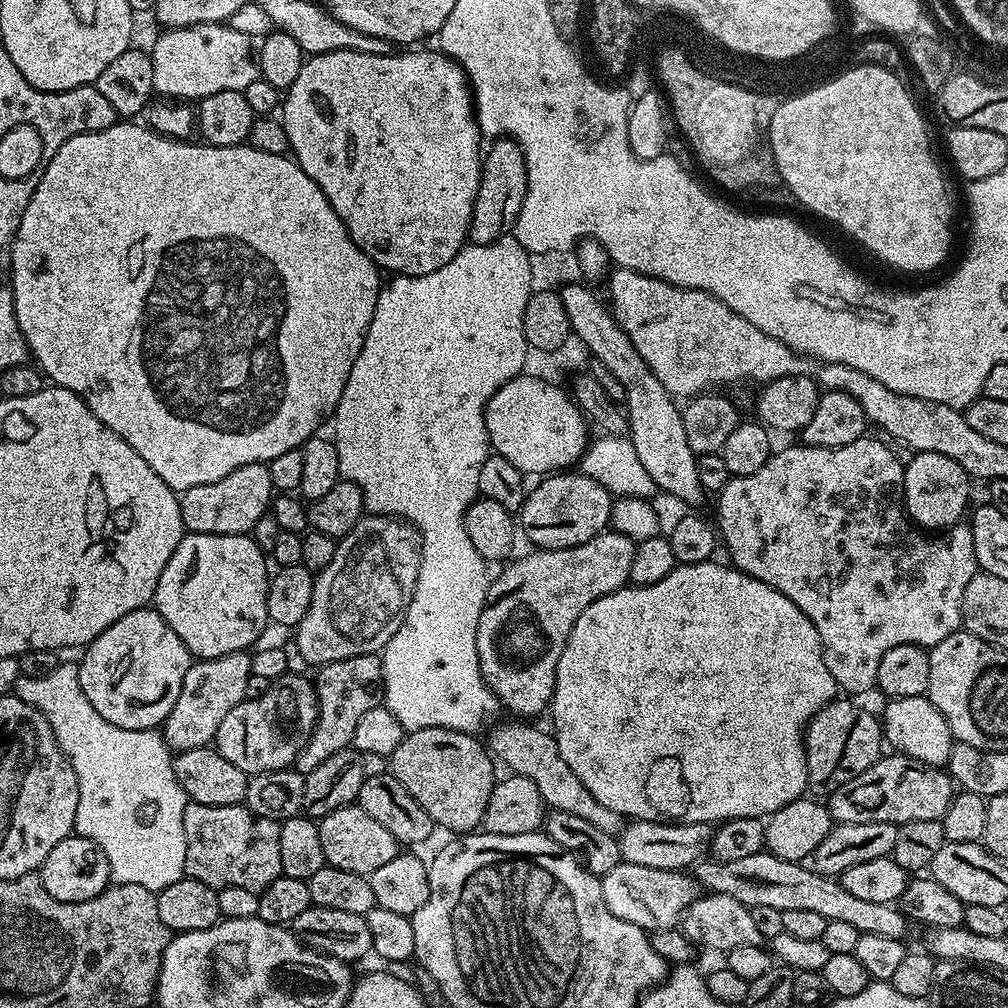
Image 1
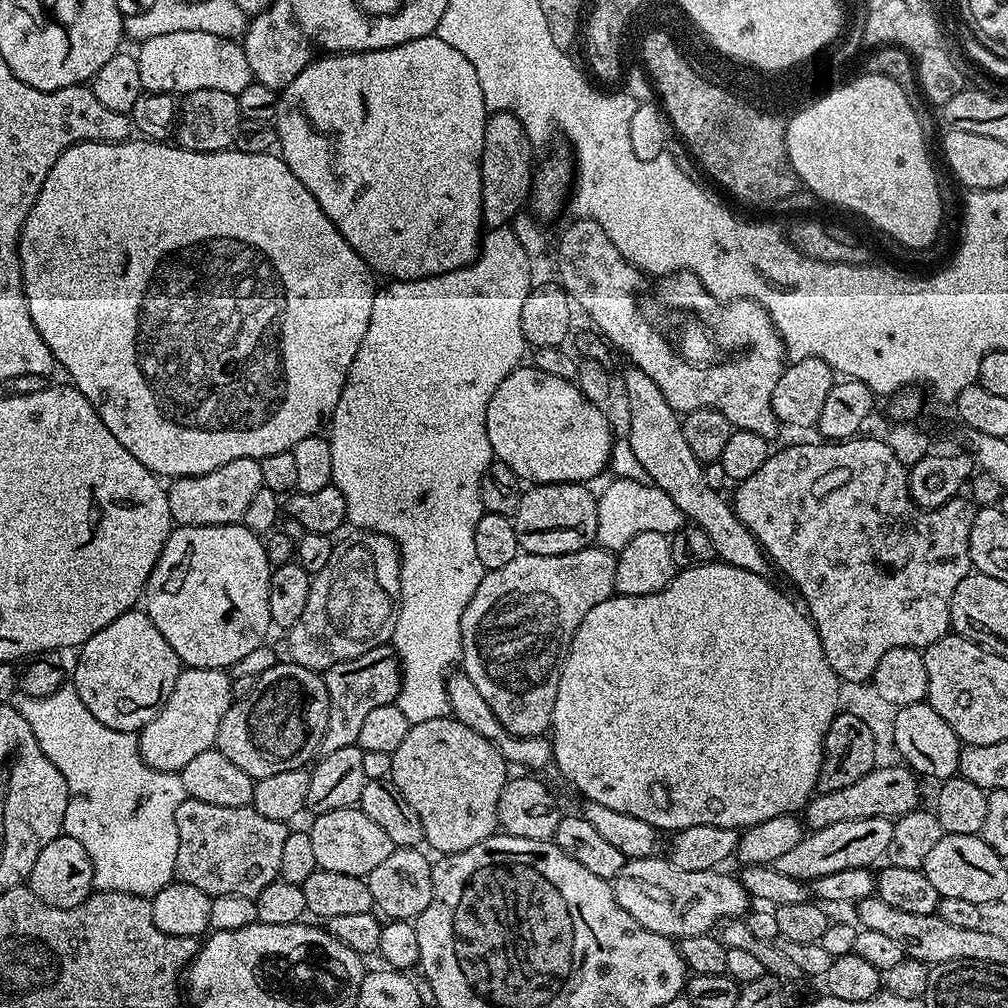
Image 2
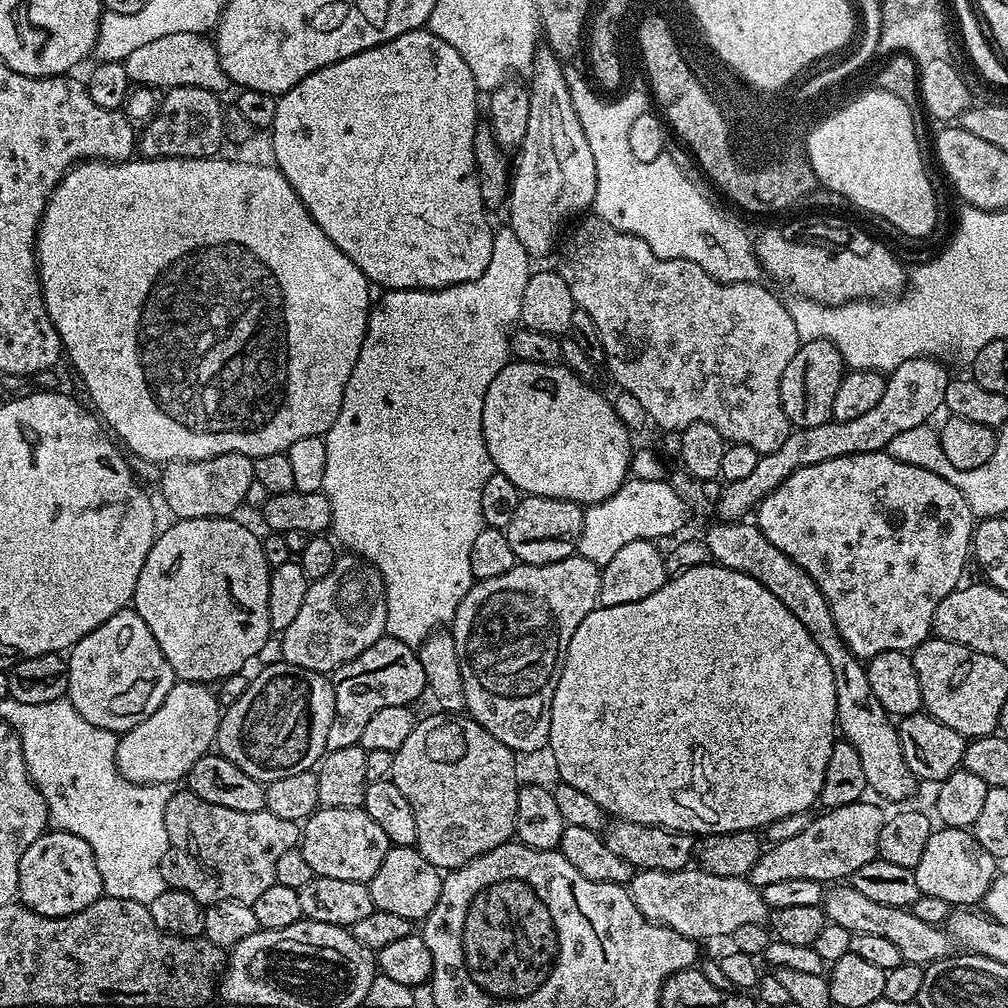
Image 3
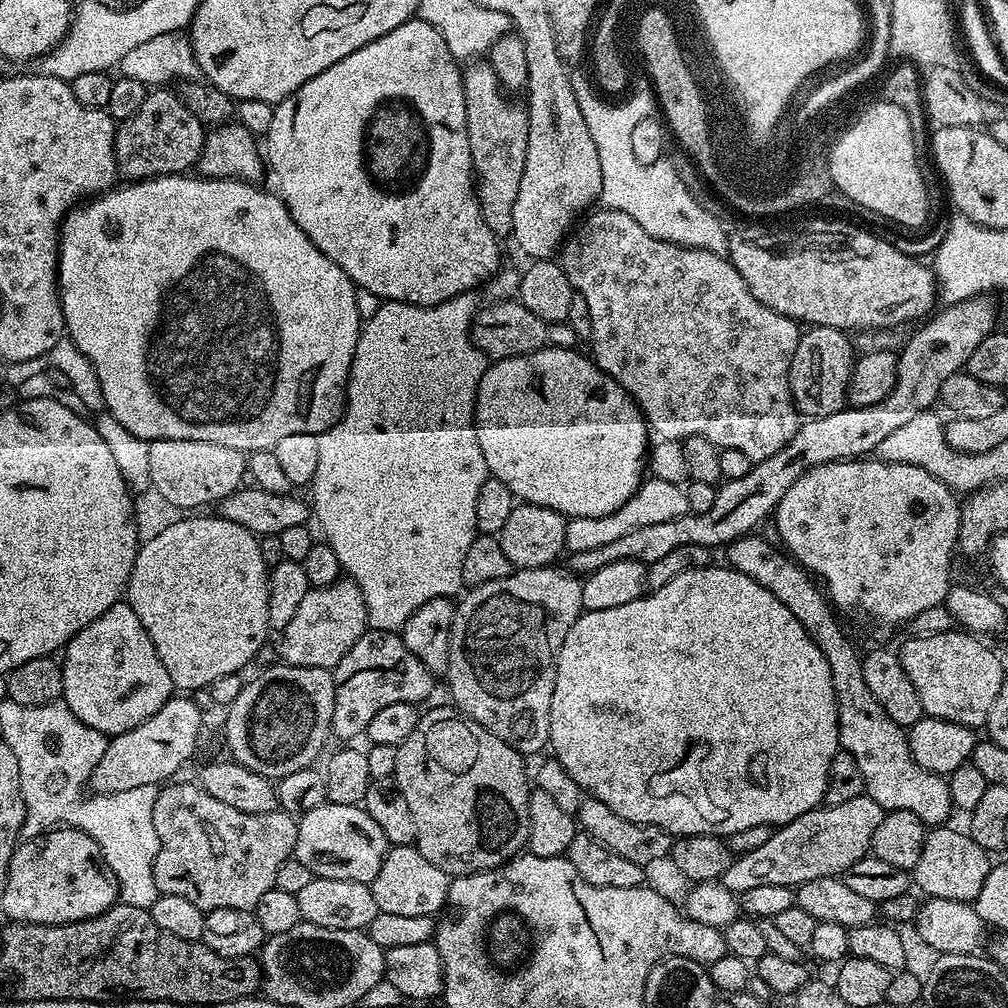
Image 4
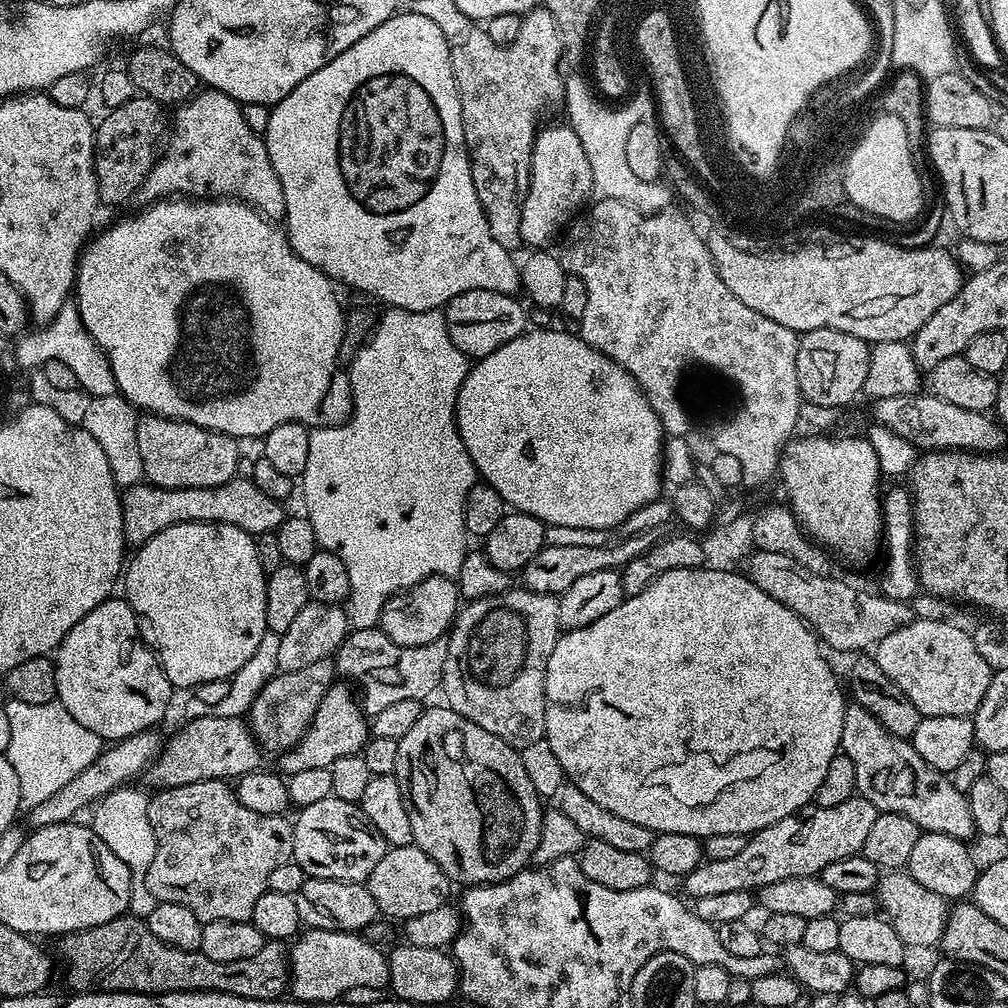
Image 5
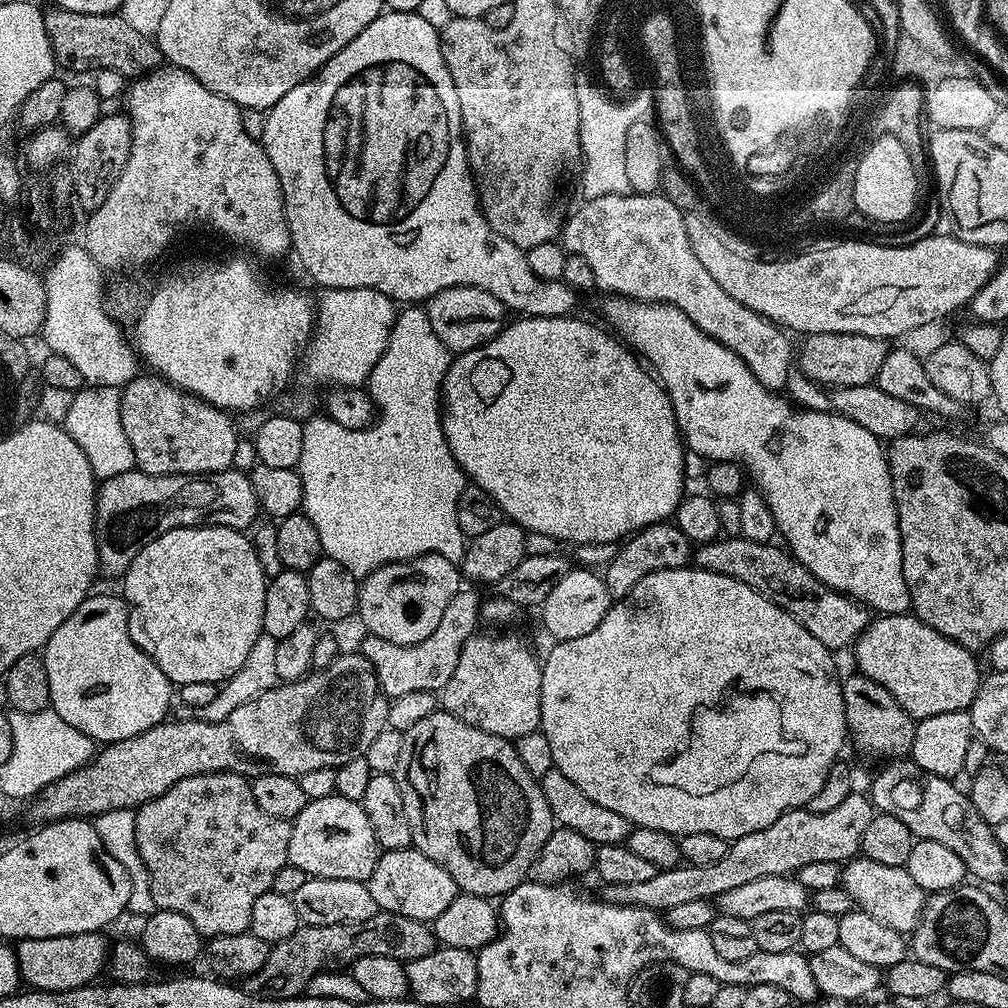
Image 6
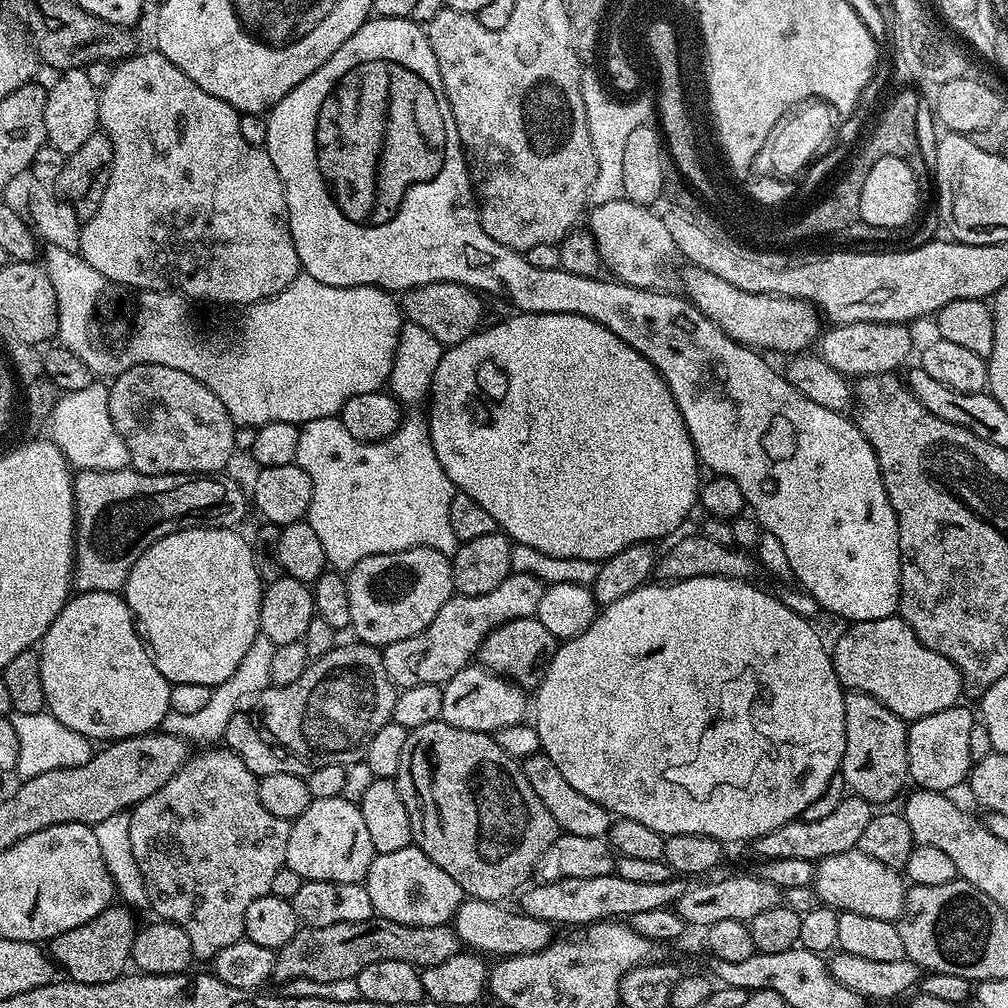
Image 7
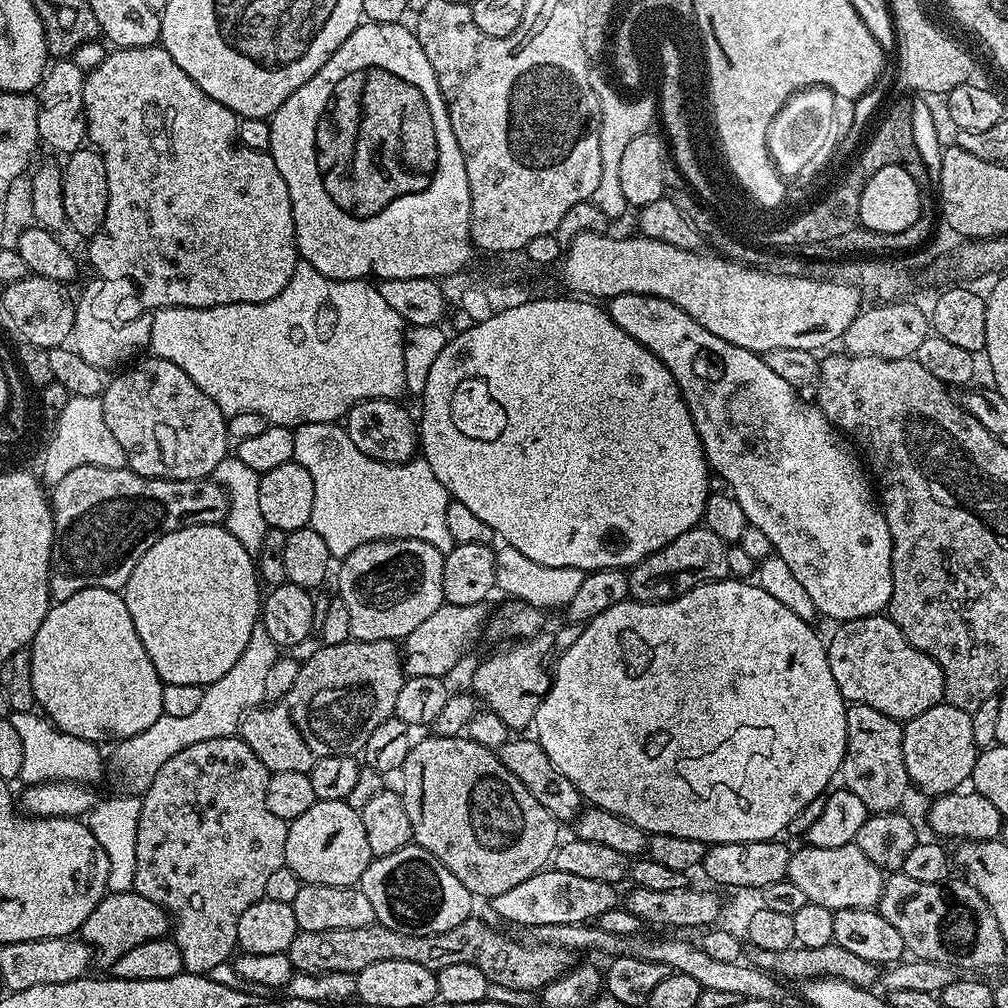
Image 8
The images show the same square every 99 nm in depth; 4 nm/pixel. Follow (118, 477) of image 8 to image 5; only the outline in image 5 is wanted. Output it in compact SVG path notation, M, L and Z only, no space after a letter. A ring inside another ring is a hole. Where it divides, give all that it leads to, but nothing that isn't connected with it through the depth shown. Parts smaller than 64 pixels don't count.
M235 479L217 488L157 488L147 482L135 484L123 493L121 503L121 522L123 524L124 539L129 545L145 544L154 534L166 530L175 524L229 524L238 526L238 530L248 532L253 538L261 536L263 532L275 532L286 518L285 505L279 500L270 498L258 490L252 479Z

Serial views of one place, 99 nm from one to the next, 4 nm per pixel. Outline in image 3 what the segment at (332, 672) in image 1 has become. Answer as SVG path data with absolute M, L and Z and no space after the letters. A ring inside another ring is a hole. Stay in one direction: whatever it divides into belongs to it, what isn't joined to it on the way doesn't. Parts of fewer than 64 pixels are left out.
M385 634L374 642L374 646L369 646L367 650L362 650L358 658L346 662L337 668L330 676L332 689L334 690L334 702L336 703L336 717L334 722L330 722L330 731L326 733L326 749L329 752L334 750L346 750L346 746L354 746L360 743L362 730L368 723L370 717L378 714L385 706L409 706L415 705L415 700L420 695L425 695L428 683L426 674L422 674L422 662L419 651L413 645L406 642L398 642L398 638Z

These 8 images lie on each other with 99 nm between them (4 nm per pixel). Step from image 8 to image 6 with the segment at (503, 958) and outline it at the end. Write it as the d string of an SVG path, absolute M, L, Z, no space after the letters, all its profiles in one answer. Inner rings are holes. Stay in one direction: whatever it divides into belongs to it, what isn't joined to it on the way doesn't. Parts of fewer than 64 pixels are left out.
M376 911L366 922L314 926L304 924L290 938L271 945L262 970L250 974L242 982L244 991L262 1000L295 1000L305 991L313 975L325 971L335 960L351 962L358 958L394 958L407 962L423 958L438 946L436 936L425 921L406 918L402 914Z

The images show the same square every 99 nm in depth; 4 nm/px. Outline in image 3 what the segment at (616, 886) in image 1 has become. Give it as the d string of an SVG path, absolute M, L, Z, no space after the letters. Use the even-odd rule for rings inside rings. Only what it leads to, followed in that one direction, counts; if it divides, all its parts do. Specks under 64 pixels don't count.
M699 868L674 872L639 869L628 889L644 917L695 940L726 938L738 926L765 925L770 911L759 889L749 879L723 877Z

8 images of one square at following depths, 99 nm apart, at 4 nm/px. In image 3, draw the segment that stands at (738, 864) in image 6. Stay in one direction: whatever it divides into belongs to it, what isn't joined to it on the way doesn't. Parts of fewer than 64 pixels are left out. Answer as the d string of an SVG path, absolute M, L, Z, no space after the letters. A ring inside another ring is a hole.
M867 799L858 801L850 806L838 806L821 811L821 816L809 819L806 830L802 834L790 838L787 842L778 842L765 847L760 853L758 862L754 862L750 873L753 886L761 889L770 886L770 882L783 882L786 878L810 878L821 882L840 882L851 878L858 866L866 866L866 862L877 859L878 834L882 834L882 826L886 819L886 812L879 808L881 805L868 804Z

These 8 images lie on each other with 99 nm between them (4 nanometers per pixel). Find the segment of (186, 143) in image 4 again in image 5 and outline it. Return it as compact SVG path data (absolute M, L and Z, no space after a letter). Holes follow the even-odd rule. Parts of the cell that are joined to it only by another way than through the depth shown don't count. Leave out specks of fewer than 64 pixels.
M137 94L130 98L130 102L122 102L122 106L103 113L104 121L95 125L96 157L92 167L98 180L101 205L124 204L139 193L158 159L158 149L166 136L164 112L154 98Z

